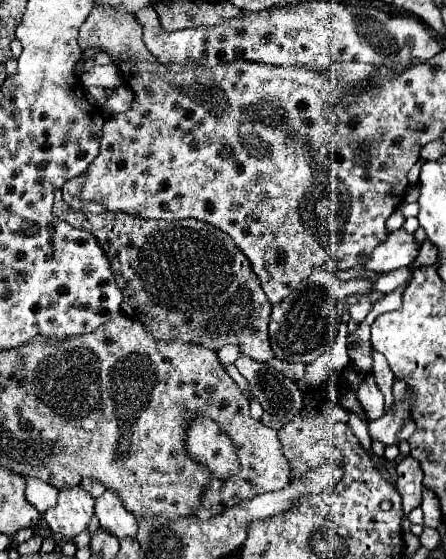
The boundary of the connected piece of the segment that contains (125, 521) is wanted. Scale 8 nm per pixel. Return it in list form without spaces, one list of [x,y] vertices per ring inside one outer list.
[[[109,488],[95,500],[95,516],[99,518],[99,524],[117,538],[135,536],[137,532],[137,518],[125,510],[121,498]]]

